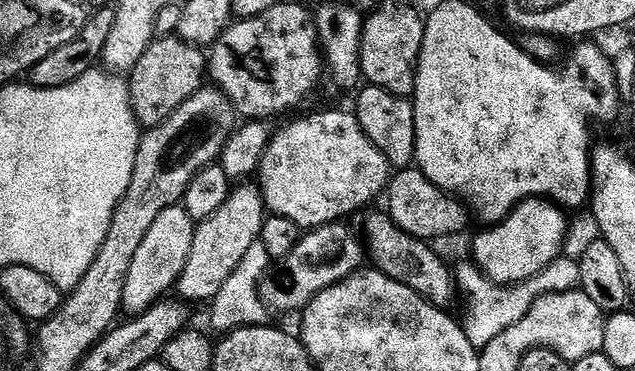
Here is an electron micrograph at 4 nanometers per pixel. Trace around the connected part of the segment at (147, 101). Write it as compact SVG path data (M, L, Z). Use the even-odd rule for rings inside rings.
M178 36L159 37L129 73L130 103L134 116L146 128L158 126L174 110L203 87L208 58L201 47L189 44Z

